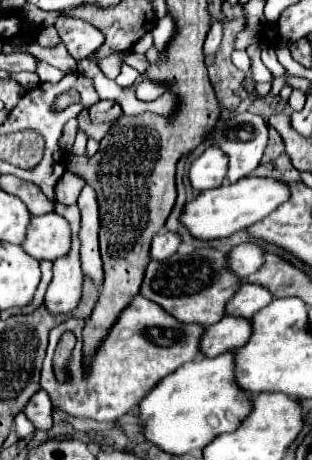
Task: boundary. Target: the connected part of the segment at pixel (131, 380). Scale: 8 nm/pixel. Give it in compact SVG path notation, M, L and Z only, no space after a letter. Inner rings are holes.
M135 296L133 302L121 312L119 320L113 324L101 348L95 352L87 371L81 340L83 326L83 320L71 318L51 330L47 356L41 370L41 388L51 394L55 408L71 416L93 418L97 422L115 422L123 414L135 410L143 396L149 394L159 384L159 380L175 372L181 364L195 360L199 356L199 338L205 330L205 326L183 324L171 318L171 314L167 314L159 304L143 296ZM65 332L73 332L77 336L77 342L70 360L69 378L66 382L58 382L53 372L53 354Z

